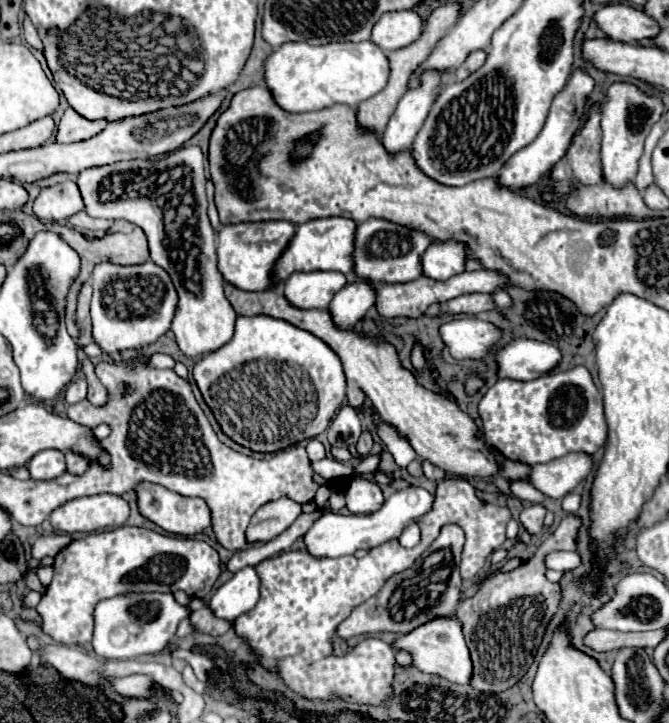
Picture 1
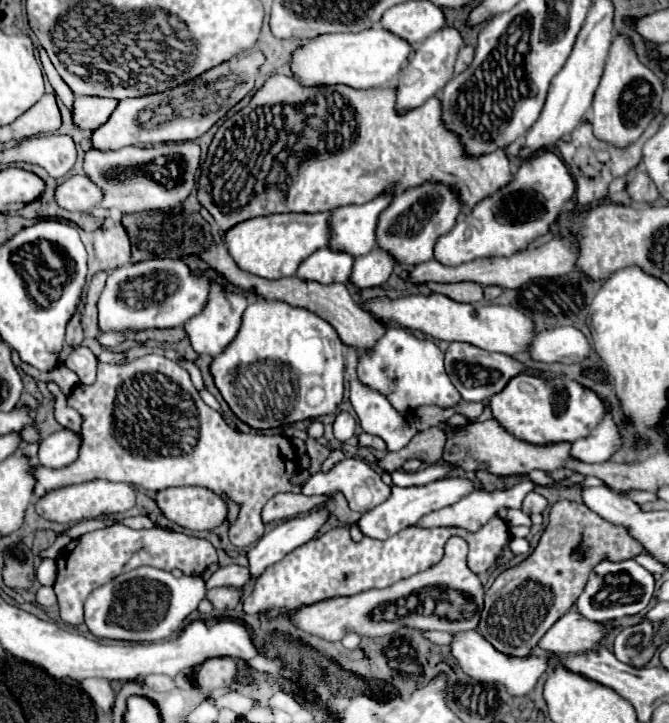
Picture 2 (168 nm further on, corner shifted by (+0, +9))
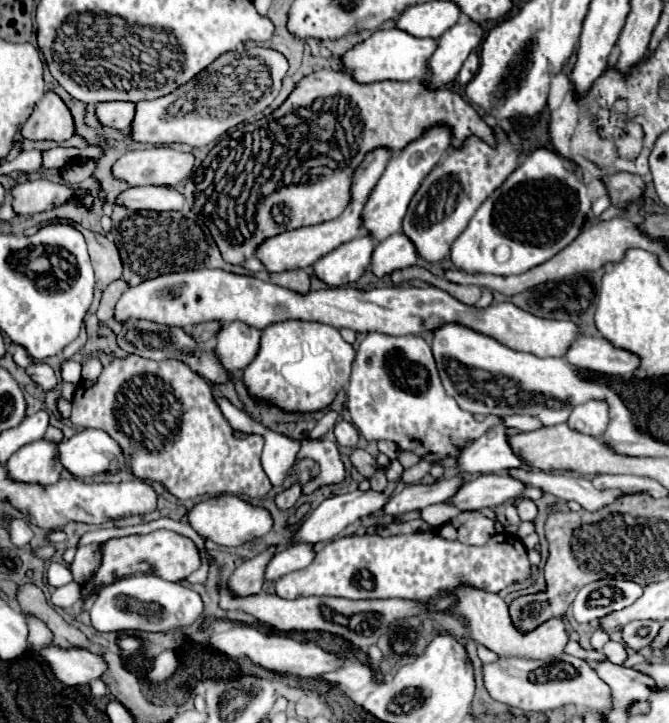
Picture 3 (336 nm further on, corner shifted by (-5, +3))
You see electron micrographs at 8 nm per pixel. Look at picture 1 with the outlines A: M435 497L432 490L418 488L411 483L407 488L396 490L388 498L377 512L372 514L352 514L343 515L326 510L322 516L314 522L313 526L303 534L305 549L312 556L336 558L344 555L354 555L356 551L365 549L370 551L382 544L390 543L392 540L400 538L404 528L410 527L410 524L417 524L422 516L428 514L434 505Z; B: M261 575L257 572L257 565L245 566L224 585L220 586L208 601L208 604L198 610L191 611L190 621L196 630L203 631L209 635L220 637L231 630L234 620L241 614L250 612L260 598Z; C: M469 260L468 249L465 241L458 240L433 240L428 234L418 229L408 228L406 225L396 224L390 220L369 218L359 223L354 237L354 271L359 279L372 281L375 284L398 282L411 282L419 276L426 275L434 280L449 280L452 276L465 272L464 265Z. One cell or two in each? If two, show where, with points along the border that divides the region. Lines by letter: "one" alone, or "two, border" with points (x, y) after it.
A: one
B: two, border (208, 604), (209, 608), (216, 615), (228, 619), (232, 623)
C: two, border (433, 240), (421, 255), (423, 274)

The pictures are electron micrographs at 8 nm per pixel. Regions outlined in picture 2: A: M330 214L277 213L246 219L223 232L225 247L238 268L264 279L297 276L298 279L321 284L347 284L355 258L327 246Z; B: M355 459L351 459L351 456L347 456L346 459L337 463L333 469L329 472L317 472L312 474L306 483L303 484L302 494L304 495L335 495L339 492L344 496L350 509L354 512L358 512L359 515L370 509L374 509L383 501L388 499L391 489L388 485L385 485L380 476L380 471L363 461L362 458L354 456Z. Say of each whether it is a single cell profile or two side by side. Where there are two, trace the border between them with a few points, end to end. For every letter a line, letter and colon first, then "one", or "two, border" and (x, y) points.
A: two, border (326, 246), (314, 250), (297, 267), (295, 275)
B: one

